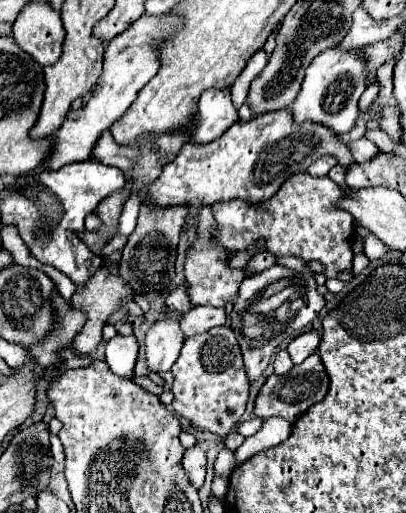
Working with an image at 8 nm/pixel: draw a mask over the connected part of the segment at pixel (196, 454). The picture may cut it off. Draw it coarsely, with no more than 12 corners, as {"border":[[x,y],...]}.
{"border":[[187,449],[181,465],[195,489],[205,481],[205,451]]}

